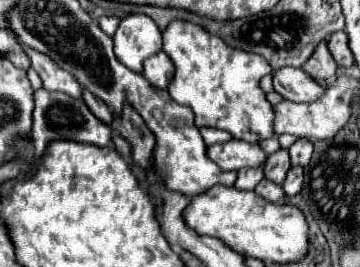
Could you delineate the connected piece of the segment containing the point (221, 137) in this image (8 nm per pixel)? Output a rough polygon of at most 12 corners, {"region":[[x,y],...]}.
{"region":[[200,129],[208,147],[232,139],[226,131]]}

